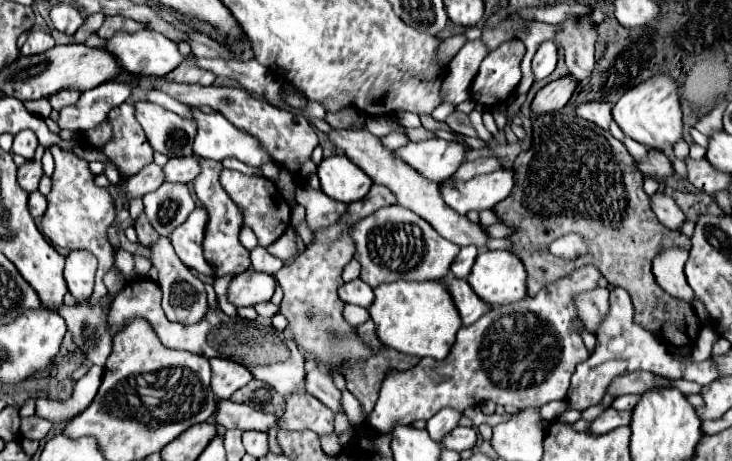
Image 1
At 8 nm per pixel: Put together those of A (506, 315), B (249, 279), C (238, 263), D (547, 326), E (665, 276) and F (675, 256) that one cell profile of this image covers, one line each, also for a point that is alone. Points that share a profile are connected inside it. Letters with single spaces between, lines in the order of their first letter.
A D
B
C
E F

